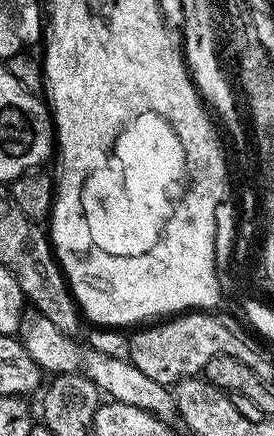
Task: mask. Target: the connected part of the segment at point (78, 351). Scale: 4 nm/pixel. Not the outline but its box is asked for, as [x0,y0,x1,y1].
[20,314,175,417]

